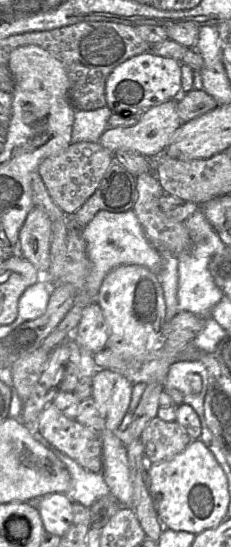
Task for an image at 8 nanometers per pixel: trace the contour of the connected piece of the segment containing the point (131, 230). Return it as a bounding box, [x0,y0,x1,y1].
[82,209,162,303]

